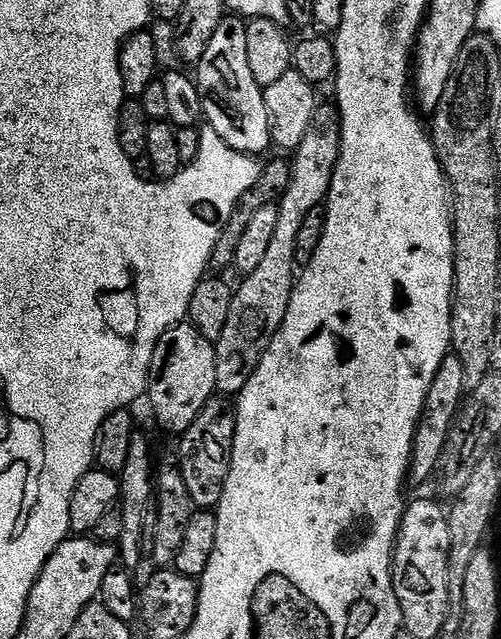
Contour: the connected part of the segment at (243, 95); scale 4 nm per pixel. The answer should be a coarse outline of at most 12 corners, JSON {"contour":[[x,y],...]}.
{"contour":[[220,23],[195,61],[204,120],[226,146],[271,149],[247,23]]}

